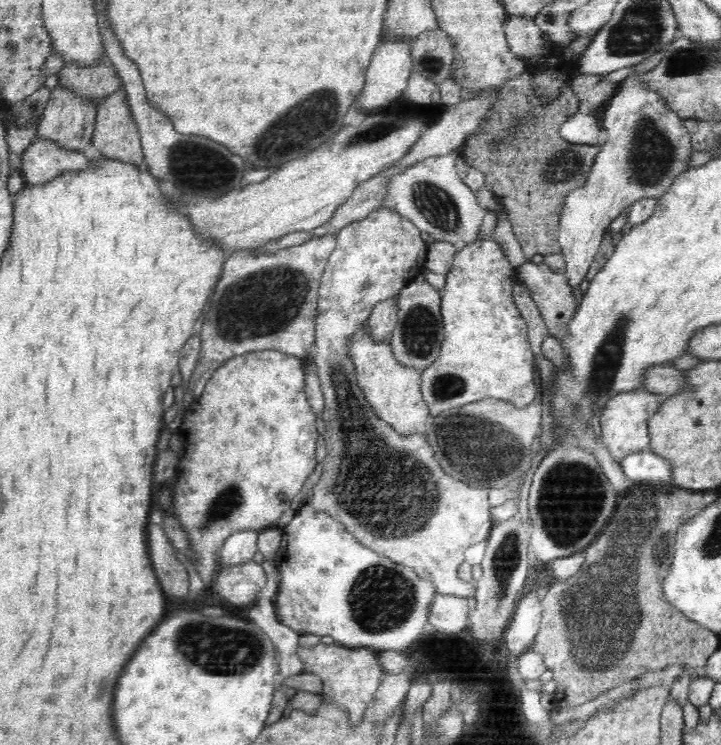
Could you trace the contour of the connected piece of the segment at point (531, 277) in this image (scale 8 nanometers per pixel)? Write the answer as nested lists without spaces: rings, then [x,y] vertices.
[[[526,261],[524,264],[515,267],[519,281],[524,283],[527,290],[531,292],[531,298],[538,306],[542,319],[548,328],[548,335],[556,339],[562,340],[566,338],[566,328],[568,322],[574,317],[576,312],[577,303],[576,298],[572,295],[573,290],[569,285],[567,276],[563,273],[556,273],[552,268],[548,267],[545,263],[535,264],[532,261]]]

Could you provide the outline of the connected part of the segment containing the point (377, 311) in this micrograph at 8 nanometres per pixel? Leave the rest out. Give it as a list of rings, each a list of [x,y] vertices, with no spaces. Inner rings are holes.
[[[396,298],[384,301],[378,304],[373,310],[373,314],[367,320],[367,332],[371,340],[375,343],[389,342],[392,332],[394,332],[399,318],[398,309],[396,309]]]

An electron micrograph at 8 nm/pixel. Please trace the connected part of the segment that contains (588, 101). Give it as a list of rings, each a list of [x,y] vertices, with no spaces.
[[[588,74],[576,76],[571,85],[574,87],[576,99],[579,100],[581,110],[594,112],[602,104],[608,103],[619,87],[619,82],[601,80],[603,75]]]

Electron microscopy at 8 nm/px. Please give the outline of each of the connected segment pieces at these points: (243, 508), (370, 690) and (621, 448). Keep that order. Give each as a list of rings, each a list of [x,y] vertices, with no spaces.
[[[258,351],[237,356],[222,364],[222,367],[218,368],[214,372],[214,376],[206,383],[205,390],[200,398],[194,400],[191,405],[184,409],[182,423],[176,431],[177,435],[180,436],[181,448],[176,474],[177,480],[172,490],[173,502],[171,508],[172,512],[176,512],[182,528],[190,536],[190,542],[192,542],[190,549],[194,549],[192,563],[207,588],[214,578],[214,572],[216,572],[216,558],[218,558],[216,552],[221,550],[229,536],[238,532],[238,530],[263,531],[268,529],[268,526],[276,524],[282,513],[290,509],[291,500],[302,490],[306,479],[309,478],[317,465],[315,457],[316,442],[320,432],[317,428],[317,416],[314,414],[312,405],[309,404],[305,391],[305,362],[305,358],[284,355],[278,351]]]
[[[336,642],[330,645],[320,643],[311,648],[300,645],[298,656],[306,664],[306,672],[322,678],[322,684],[324,684],[322,692],[330,702],[334,700],[340,708],[348,710],[352,722],[358,722],[362,716],[366,718],[368,706],[376,702],[376,690],[382,678],[382,668],[376,662],[376,654],[372,650],[368,650],[368,647],[343,647]]]
[[[645,390],[626,392],[626,396],[618,396],[618,400],[606,403],[600,419],[601,440],[614,462],[622,462],[626,456],[648,450],[652,442],[648,420],[656,414],[665,402],[667,395],[649,393]]]

